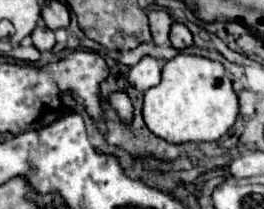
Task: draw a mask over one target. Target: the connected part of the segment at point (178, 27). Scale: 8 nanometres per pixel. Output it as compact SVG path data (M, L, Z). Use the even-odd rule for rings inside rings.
M174 22L172 28L170 28L170 42L172 42L172 46L178 48L178 50L180 50L180 48L186 48L186 46L192 44L192 34L190 34L190 30L188 30L184 24Z

